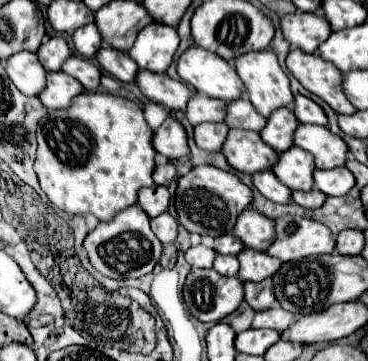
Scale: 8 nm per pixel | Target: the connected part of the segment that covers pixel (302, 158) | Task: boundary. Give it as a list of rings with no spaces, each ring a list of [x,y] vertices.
[[[292,146],[286,152],[282,152],[272,172],[290,190],[312,190],[314,188],[312,156],[308,156],[308,152],[304,152],[302,148]]]

